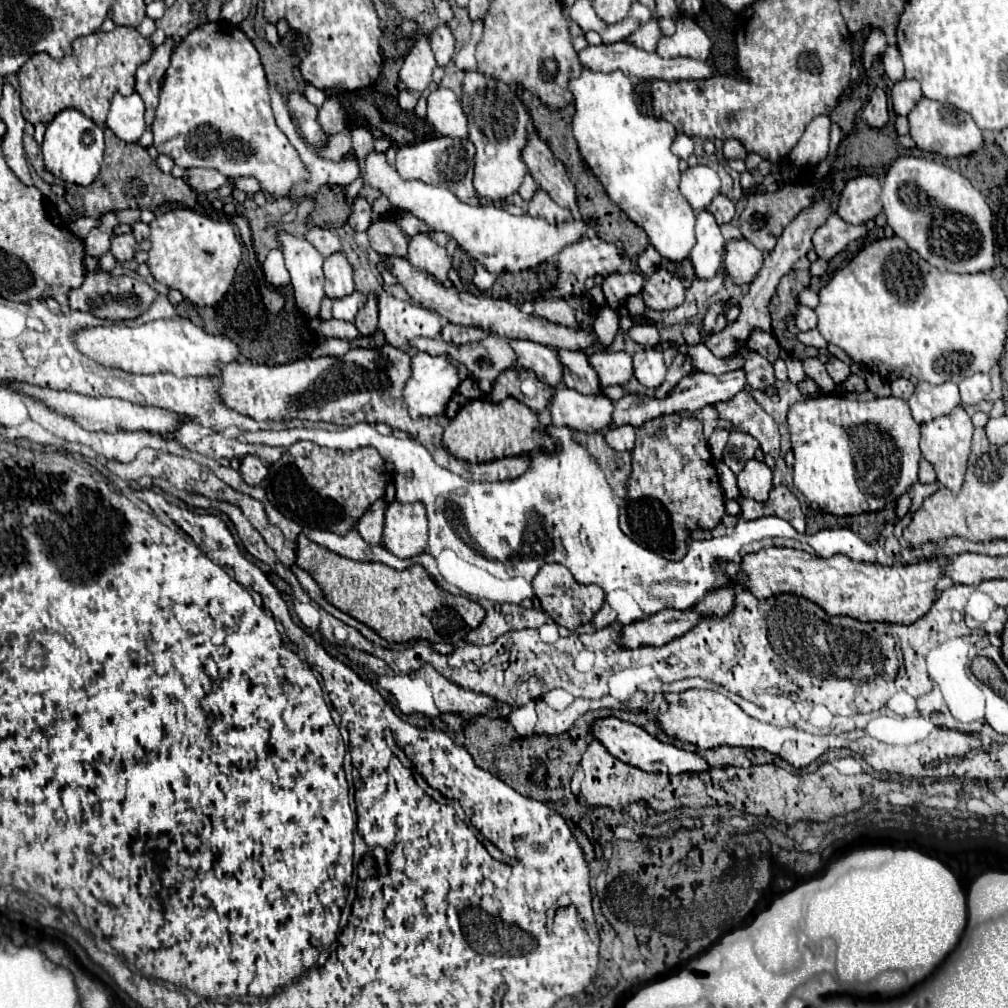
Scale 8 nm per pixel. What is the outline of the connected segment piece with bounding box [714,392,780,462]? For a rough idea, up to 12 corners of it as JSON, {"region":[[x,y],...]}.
{"region":[[740,392],[714,404],[732,430],[752,434],[770,462],[780,456],[772,416]]}

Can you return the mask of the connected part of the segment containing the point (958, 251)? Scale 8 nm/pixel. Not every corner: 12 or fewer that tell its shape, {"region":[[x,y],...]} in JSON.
{"region":[[896,158],[882,204],[938,270],[994,268],[990,206],[960,172]]}

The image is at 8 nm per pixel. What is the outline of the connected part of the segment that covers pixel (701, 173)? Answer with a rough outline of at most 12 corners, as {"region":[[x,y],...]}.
{"region":[[698,164],[682,172],[680,192],[696,212],[720,194],[720,178]]}

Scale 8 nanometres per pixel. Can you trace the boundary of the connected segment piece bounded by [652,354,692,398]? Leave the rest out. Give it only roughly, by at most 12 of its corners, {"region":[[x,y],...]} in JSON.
{"region":[[676,354],[666,380],[654,398],[666,398],[670,390],[692,372],[688,354]]}

